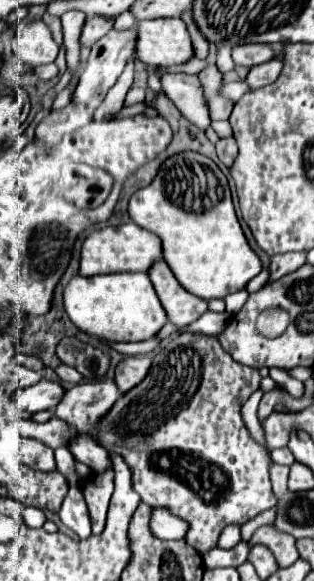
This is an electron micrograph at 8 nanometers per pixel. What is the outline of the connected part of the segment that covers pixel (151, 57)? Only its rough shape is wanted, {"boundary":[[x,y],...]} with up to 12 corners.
{"boundary":[[182,19],[136,21],[136,55],[148,67],[192,57]]}

